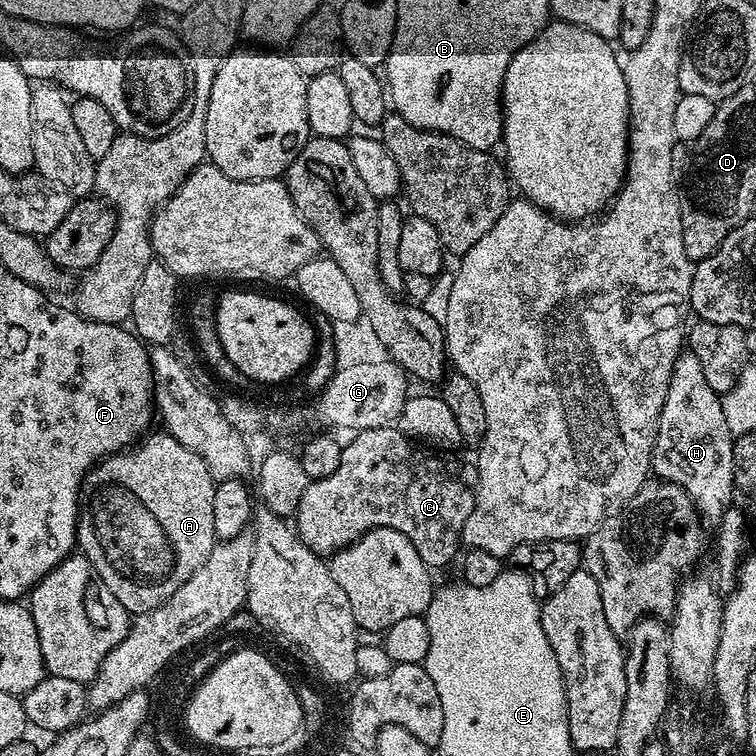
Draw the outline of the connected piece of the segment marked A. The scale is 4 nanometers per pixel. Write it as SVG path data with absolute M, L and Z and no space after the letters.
M153 431L135 446L105 456L80 483L80 516L76 520L79 551L129 614L149 612L154 606L162 606L162 602L166 602L166 598L170 598L170 594L174 594L174 590L210 558L210 550L218 542L214 534L217 481L212 479L206 462L202 462L194 450L186 450L186 446L169 436L167 431L159 431Z

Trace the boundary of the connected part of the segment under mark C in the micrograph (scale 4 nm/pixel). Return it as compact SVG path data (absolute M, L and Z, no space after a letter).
M392 424L386 427L371 427L370 430L362 430L355 433L351 438L353 440L349 444L345 443L342 447L342 462L338 462L338 470L334 470L334 474L330 474L330 478L309 480L305 492L302 493L302 502L298 502L298 510L294 517L294 531L301 542L307 548L313 548L319 557L328 558L337 552L341 552L344 548L349 548L355 540L360 539L370 530L375 528L394 529L410 538L411 545L414 546L419 557L422 558L423 564L430 570L437 570L436 568L448 565L453 560L458 546L461 547L462 526L465 525L466 519L469 518L470 511L473 509L476 501L477 470L475 463L456 460L448 457L451 456L448 454L433 454L431 451L417 446L413 443L411 437L406 436L399 427Z

